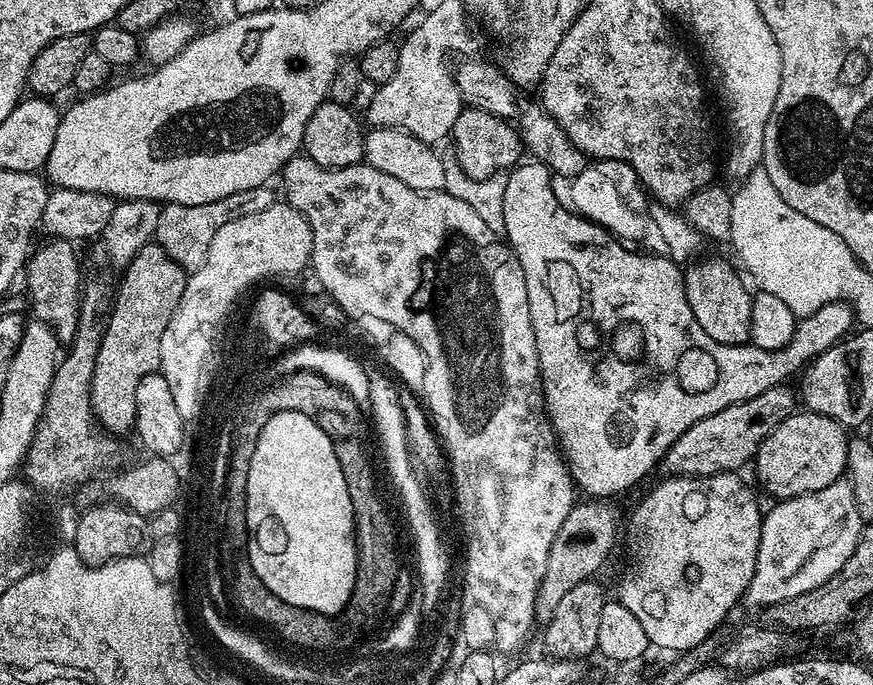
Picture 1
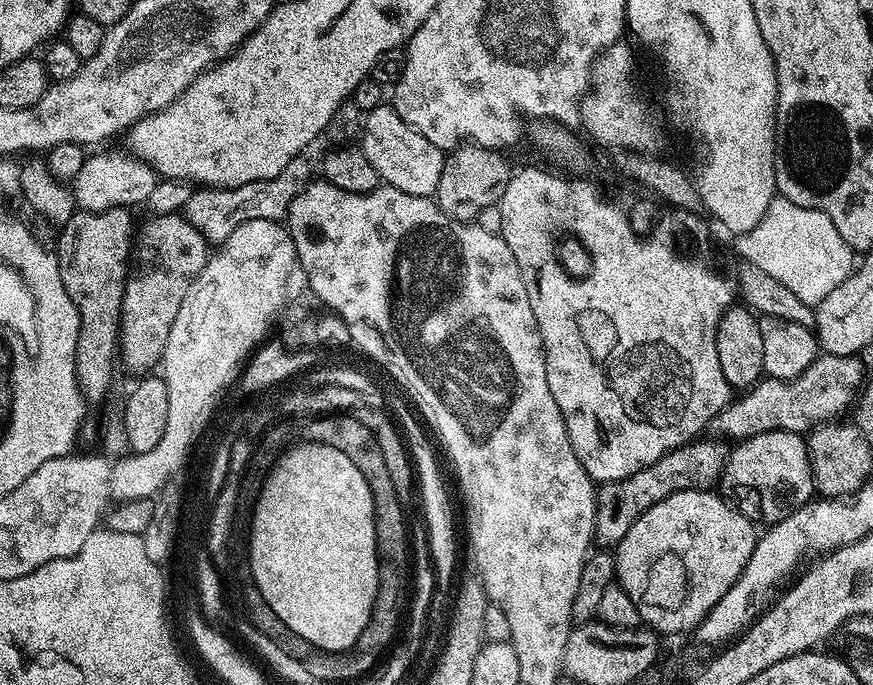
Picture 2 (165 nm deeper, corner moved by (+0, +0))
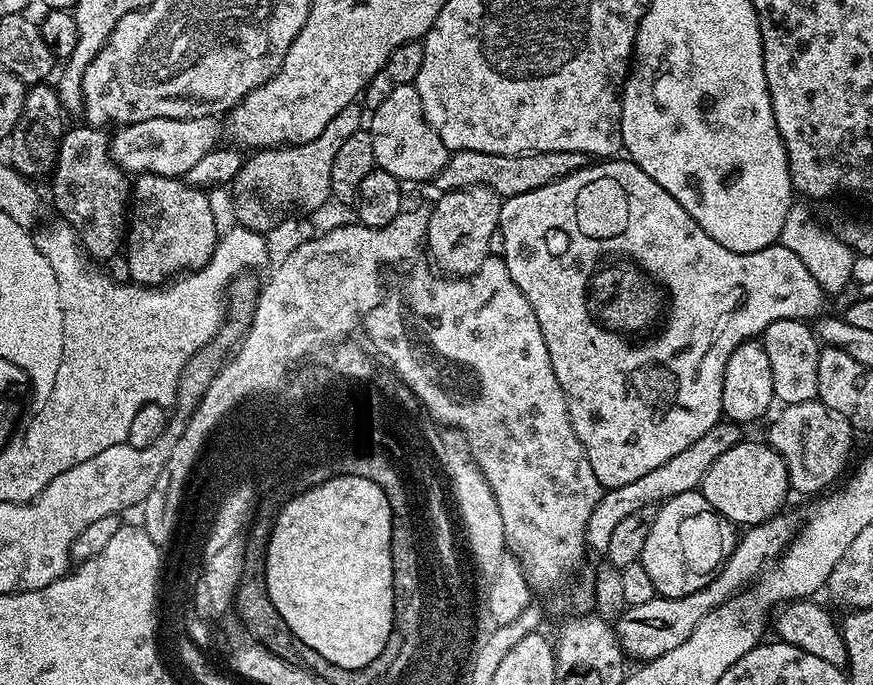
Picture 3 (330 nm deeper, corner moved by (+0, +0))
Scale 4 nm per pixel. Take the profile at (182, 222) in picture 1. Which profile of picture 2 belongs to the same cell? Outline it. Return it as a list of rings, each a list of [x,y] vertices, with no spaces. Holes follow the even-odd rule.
[[[297,158],[291,160],[286,170],[282,170],[282,174],[269,180],[250,182],[237,188],[197,187],[192,193],[190,202],[186,202],[182,209],[182,215],[204,235],[209,245],[219,246],[235,228],[242,226],[242,222],[250,222],[254,218],[283,221],[288,215],[290,202],[309,180],[307,162],[304,158]]]

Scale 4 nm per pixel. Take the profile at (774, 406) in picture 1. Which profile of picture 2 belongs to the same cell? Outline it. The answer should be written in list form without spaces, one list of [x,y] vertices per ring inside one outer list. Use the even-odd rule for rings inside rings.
[[[697,438],[691,444],[684,444],[680,448],[670,450],[662,458],[658,458],[648,468],[638,470],[638,474],[630,474],[621,480],[610,480],[601,483],[596,490],[596,535],[595,543],[600,546],[615,546],[626,534],[626,530],[630,530],[630,526],[634,526],[634,522],[638,522],[638,518],[642,514],[646,514],[646,510],[650,510],[650,506],[654,506],[658,502],[662,502],[666,498],[670,498],[670,494],[678,494],[679,492],[702,492],[712,490],[720,483],[720,475],[728,461],[730,451],[729,445],[720,438]]]

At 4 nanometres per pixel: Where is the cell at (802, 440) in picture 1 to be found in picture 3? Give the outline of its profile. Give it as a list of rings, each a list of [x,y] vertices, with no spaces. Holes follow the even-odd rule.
[[[744,438],[740,443],[730,446],[730,450],[726,450],[726,454],[714,458],[714,462],[706,470],[706,478],[702,478],[698,491],[706,498],[706,502],[710,502],[710,506],[714,506],[714,510],[718,510],[718,514],[731,520],[733,525],[761,524],[762,521],[777,515],[783,509],[780,507],[783,506],[784,499],[790,496],[786,462],[782,462],[780,455],[768,443],[760,441],[759,444],[756,440]]]

